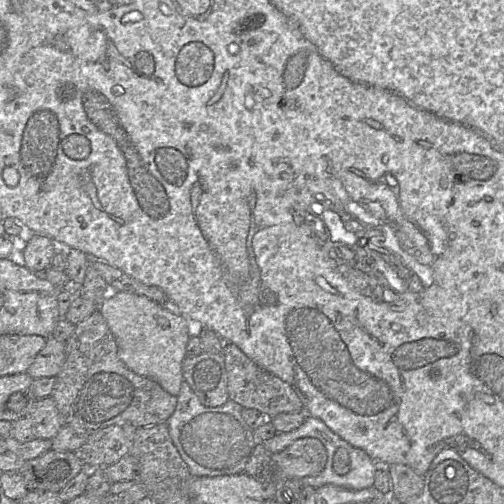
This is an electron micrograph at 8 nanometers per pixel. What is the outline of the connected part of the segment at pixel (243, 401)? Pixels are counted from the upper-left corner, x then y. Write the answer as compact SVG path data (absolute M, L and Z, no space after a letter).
M227 344L223 349L223 355L229 399L244 408L256 409L270 417L281 413L304 412L304 405L291 385L259 367L235 344Z

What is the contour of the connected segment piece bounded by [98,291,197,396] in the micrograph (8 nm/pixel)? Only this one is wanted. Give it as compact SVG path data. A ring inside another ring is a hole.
M109 291L99 305L98 311L109 326L118 346L118 356L126 367L140 376L154 380L163 390L177 396L184 380L182 363L187 356L187 343L190 336L197 333L197 329L194 328L191 321L184 315L175 314L146 296L122 291Z

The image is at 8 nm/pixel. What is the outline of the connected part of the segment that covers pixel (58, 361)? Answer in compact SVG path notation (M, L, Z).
M47 338L45 347L35 357L26 373L33 379L55 377L61 371L65 358L65 343Z

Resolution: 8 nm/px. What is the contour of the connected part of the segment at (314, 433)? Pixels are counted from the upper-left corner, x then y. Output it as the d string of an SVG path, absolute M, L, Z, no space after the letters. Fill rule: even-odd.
M306 416L305 421L295 430L285 433L277 433L274 437L263 443L265 449L271 453L278 453L291 445L294 441L312 437L317 438L325 447L327 452L327 463L321 473L316 476L306 476L300 479L302 486L312 486L314 488L332 484L348 490L362 490L372 487L374 475L379 464L376 463L365 451L353 447L347 441L335 434L326 424L315 417Z

